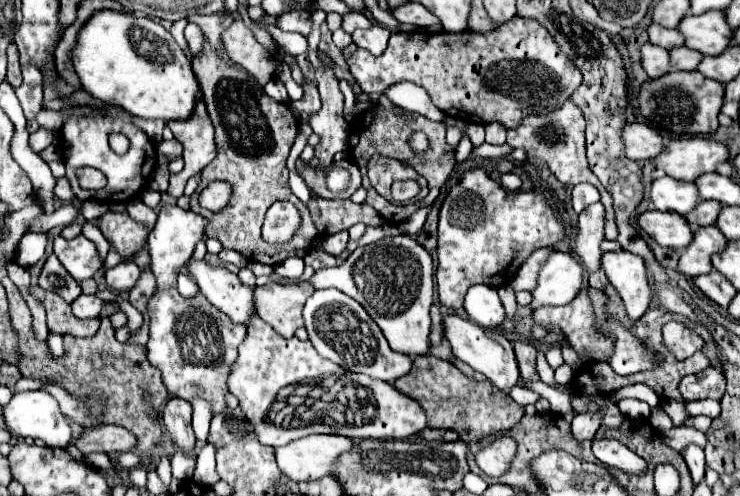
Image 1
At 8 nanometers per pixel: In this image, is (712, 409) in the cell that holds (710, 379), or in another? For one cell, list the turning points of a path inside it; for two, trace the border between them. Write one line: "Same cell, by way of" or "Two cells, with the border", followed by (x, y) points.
Two cells, with the border (685, 402), (708, 399), (720, 402)

